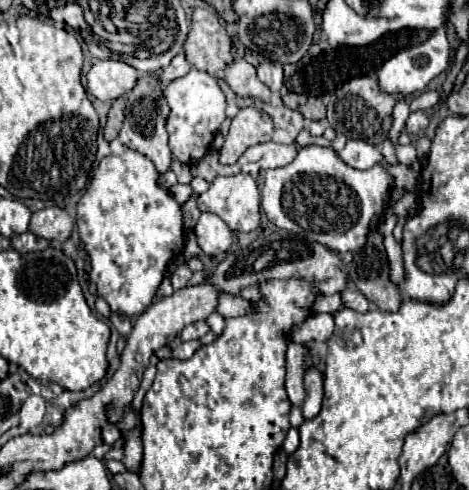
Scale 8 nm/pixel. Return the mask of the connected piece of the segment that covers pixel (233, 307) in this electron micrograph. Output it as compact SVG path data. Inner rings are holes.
M230 295L220 297L218 313L222 313L226 319L246 315L248 311L252 311L252 303L248 303L246 299L236 299L236 297L230 297Z

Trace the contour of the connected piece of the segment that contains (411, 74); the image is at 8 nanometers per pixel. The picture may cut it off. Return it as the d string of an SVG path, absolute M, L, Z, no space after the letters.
M434 31L424 43L403 49L378 69L378 85L380 91L388 95L410 95L410 91L424 91L424 87L436 75L446 71L450 65L450 44L446 39L446 31Z

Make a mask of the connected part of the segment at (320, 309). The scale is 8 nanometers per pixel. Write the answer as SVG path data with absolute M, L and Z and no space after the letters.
M320 295L314 301L314 311L316 313L336 313L338 309L342 309L340 295Z

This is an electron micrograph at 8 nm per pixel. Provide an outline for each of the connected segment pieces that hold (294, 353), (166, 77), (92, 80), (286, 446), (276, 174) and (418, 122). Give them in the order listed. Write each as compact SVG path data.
M290 341L286 351L286 391L292 405L300 405L304 401L304 355L306 349L300 343Z
M178 53L172 63L162 71L162 83L170 83L182 75L186 75L192 69L192 65L186 61L186 57L182 53Z
M106 59L106 61L94 61L92 69L86 75L86 93L100 101L114 101L128 93L138 79L138 71L130 67L128 63L122 63L118 59Z
M290 427L288 433L286 433L286 439L284 439L284 443L282 443L282 449L284 449L288 455L292 455L292 453L296 451L296 447L298 447L298 431L296 431L294 427Z
M304 147L286 167L264 171L264 179L266 181L262 187L262 211L266 213L266 217L274 225L304 239L322 243L324 247L330 247L336 253L356 251L366 243L368 233L378 227L378 213L386 213L390 189L394 187L392 175L382 165L374 165L366 171L354 169L346 165L330 147Z
M424 111L410 113L410 117L406 121L406 133L418 137L418 135L422 135L426 131L426 127L428 127L428 117L426 117Z

